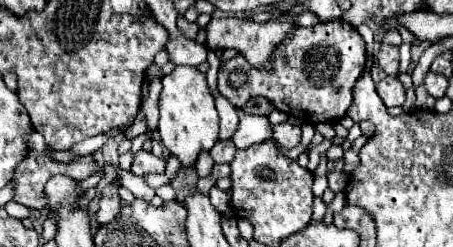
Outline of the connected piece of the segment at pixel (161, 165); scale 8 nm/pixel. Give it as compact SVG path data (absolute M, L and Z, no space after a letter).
M139 150L133 158L133 166L131 166L131 172L137 174L137 176L145 176L149 172L165 172L165 160L153 156L151 152L145 152L145 150Z

